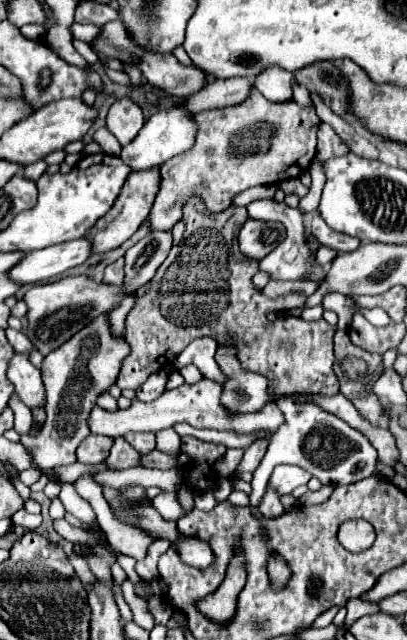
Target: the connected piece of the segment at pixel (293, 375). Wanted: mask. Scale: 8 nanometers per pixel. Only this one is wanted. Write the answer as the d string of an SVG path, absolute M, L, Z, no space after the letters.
M192 196L184 202L182 212L184 212L182 220L172 230L174 244L168 258L162 262L150 284L142 286L136 292L136 304L126 316L126 342L130 344L130 354L122 364L116 384L122 390L124 388L138 390L152 372L162 370L166 366L170 368L174 364L174 358L186 344L190 344L196 338L210 336L220 346L234 346L238 350L236 358L244 370L266 376L270 380L270 394L274 394L276 398L290 394L316 394L316 392L324 392L326 396L336 394L338 378L334 374L336 358L332 352L332 338L336 330L326 320L306 322L302 318L286 316L282 320L268 322L266 318L268 312L282 312L282 306L286 306L286 310L298 308L304 304L304 300L302 296L286 296L270 300L252 286L252 276L258 272L258 262L246 260L246 256L238 252L238 232L242 224L248 220L246 208L230 206L226 212L214 214L206 210L206 204L198 196Z

